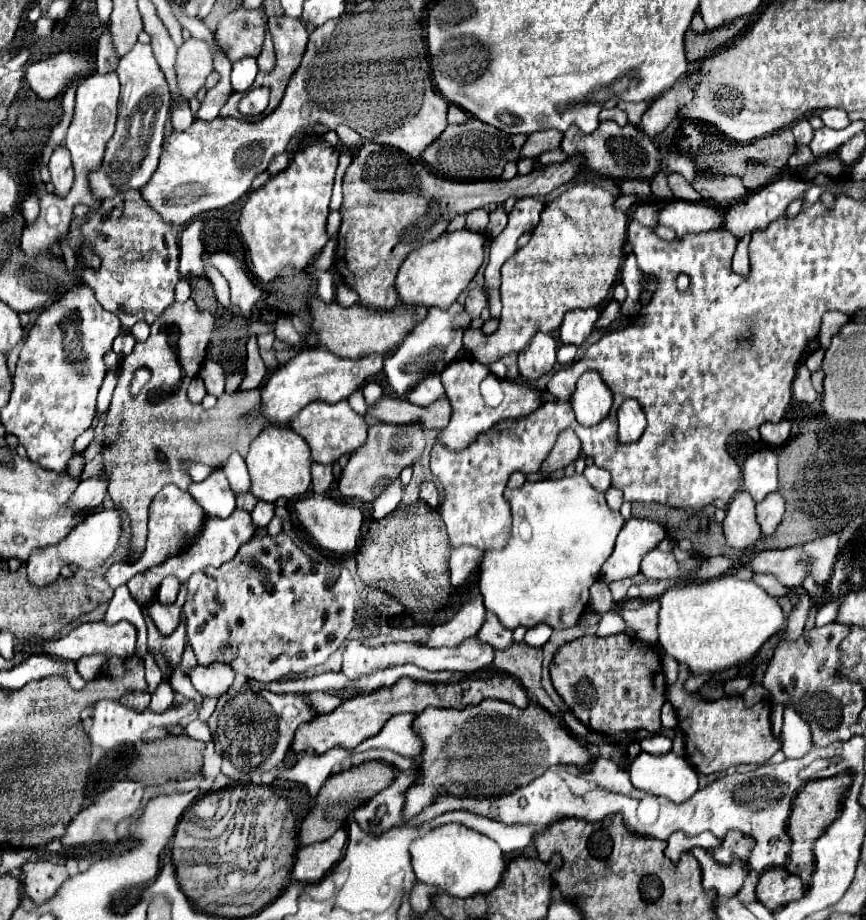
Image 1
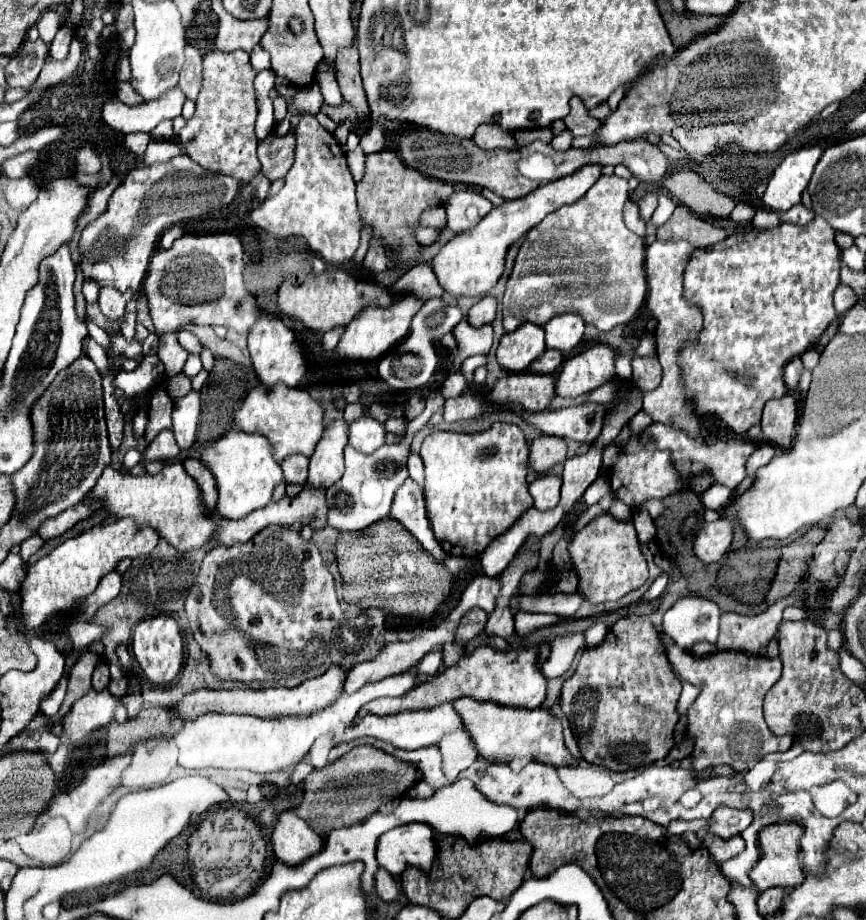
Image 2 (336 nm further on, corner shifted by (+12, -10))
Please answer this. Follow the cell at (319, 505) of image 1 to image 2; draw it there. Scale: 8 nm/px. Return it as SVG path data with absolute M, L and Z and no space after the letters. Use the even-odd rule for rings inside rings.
M292 454L290 458L284 458L280 464L286 482L304 484L308 478L308 458L304 454Z

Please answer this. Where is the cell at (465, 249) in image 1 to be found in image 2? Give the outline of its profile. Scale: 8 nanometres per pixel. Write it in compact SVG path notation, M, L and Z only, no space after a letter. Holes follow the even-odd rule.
M592 164L580 168L580 172L576 174L538 186L536 190L532 190L532 194L526 194L520 200L510 200L498 208L492 208L492 212L488 212L486 218L482 218L474 228L456 234L452 240L448 240L440 248L438 256L430 262L440 286L450 296L486 296L488 290L496 286L496 282L504 272L508 248L528 230L532 230L540 220L544 220L548 214L552 214L564 204L572 204L578 198L582 198L598 178L600 178L600 166Z

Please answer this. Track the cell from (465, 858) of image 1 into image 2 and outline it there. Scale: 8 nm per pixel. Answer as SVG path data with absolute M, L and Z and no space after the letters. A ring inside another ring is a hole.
M404 824L378 838L376 860L392 876L400 876L408 866L430 870L436 860L434 830L428 824Z

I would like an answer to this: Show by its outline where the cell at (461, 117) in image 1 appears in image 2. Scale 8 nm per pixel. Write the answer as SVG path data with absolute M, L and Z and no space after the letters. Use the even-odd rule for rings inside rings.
M482 124L474 134L474 142L480 144L484 150L516 148L514 132L502 128L500 124Z

